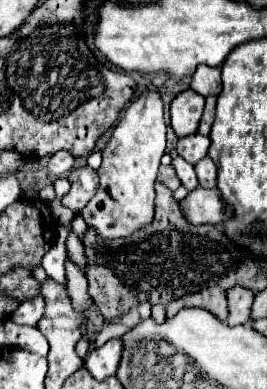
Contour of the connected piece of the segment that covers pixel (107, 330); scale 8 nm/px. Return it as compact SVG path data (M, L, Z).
M107 323L107 325L101 329L101 333L97 335L95 347L101 347L101 343L105 343L105 341L109 341L109 339L113 339L113 337L121 337L125 329L129 329L129 327L123 325L123 323Z

